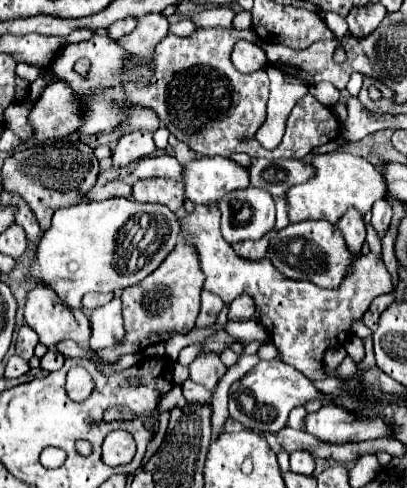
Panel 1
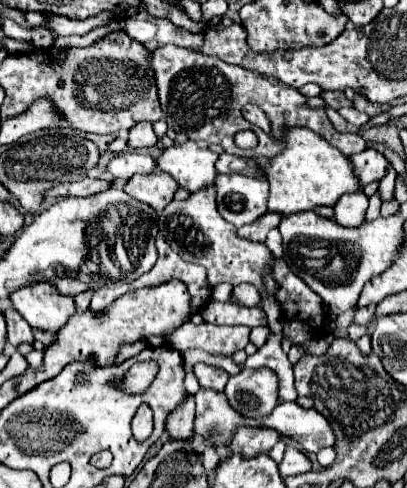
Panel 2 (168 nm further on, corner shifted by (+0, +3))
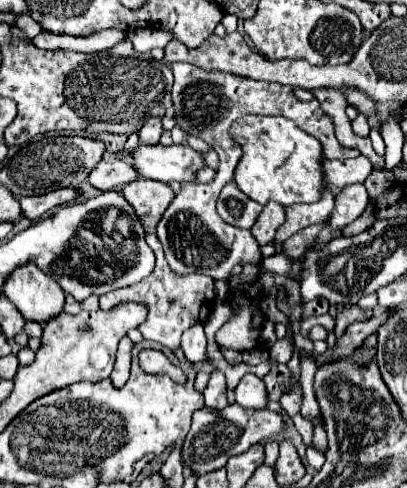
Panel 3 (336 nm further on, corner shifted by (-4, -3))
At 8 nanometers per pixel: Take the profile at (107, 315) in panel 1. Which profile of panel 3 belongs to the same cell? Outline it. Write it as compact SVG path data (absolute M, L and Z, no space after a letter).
M151 231L145 235L147 245L153 249L155 257L157 257L157 265L153 275L145 277L141 283L125 287L125 289L117 289L117 291L109 291L105 295L99 297L99 307L103 311L115 307L117 303L123 301L135 301L135 303L143 303L149 309L149 315L145 319L145 323L139 326L143 339L147 341L157 341L161 345L167 345L171 351L179 347L181 343L181 333L189 327L193 327L195 323L205 323L205 319L211 315L213 309L213 279L209 279L207 275L201 273L193 273L193 275L173 275L173 271L169 271L169 265L165 263L163 257L163 247L157 239L157 235Z

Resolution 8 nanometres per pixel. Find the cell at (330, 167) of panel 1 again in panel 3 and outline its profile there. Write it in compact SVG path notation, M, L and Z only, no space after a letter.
M245 115L231 125L229 135L243 149L233 181L249 199L261 205L277 201L283 207L293 203L313 203L319 199L321 189L325 187L325 181L321 179L321 143L293 121L285 117Z

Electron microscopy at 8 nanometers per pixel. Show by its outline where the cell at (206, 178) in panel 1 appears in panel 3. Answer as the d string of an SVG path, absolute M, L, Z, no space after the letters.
M137 145L131 157L139 177L163 183L195 181L197 169L203 167L201 155L187 145Z

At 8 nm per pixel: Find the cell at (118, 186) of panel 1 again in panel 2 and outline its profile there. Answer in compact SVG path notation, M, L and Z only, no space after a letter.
M85 177L79 183L61 183L53 189L47 191L47 197L65 197L65 195L75 195L75 197L89 197L93 193L101 193L113 187L113 181L103 181L103 179L89 179Z

